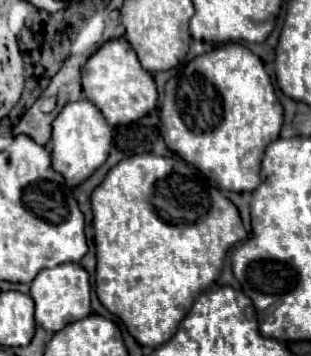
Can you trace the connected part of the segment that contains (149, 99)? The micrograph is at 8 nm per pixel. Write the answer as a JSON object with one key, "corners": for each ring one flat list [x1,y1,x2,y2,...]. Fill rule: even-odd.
{"corners":[[125,38,105,42,85,64,83,92,93,102,111,126,131,124,147,116,157,104,157,88,153,76,141,68,135,50]]}

